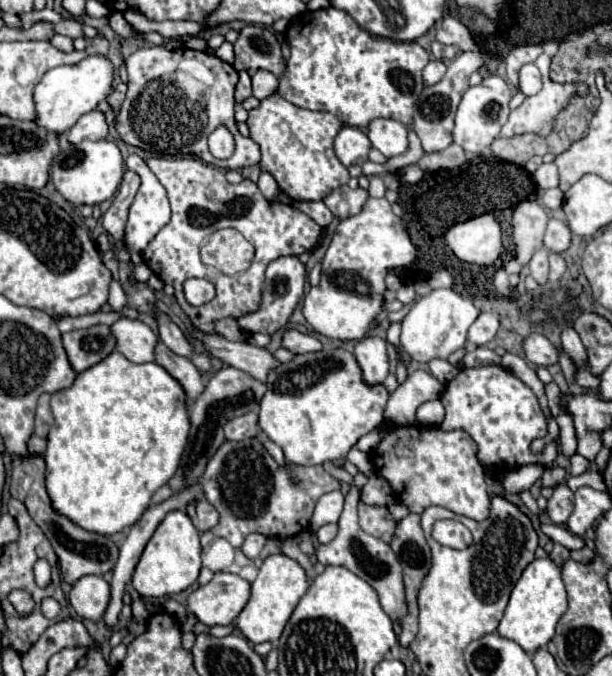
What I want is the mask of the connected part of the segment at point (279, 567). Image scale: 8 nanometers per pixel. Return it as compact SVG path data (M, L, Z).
M284 554L268 556L262 562L256 580L252 582L252 596L250 596L248 604L236 618L236 626L240 628L242 636L252 644L276 642L280 638L290 614L294 612L298 600L308 592L308 586L310 584L306 580L306 572L300 568L298 562L286 558Z

